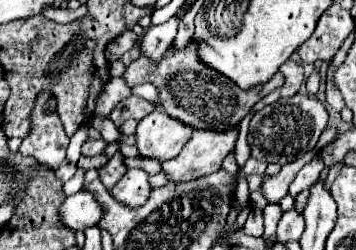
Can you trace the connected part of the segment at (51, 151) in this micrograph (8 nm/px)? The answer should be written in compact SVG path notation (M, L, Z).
M43 91L37 97L35 109L31 115L33 129L31 129L31 135L23 139L19 153L35 157L39 163L47 165L65 183L75 175L77 167L69 165L69 159L65 155L67 145L69 145L69 137L61 125L59 115L45 113L45 103L49 97L51 97L49 91Z

